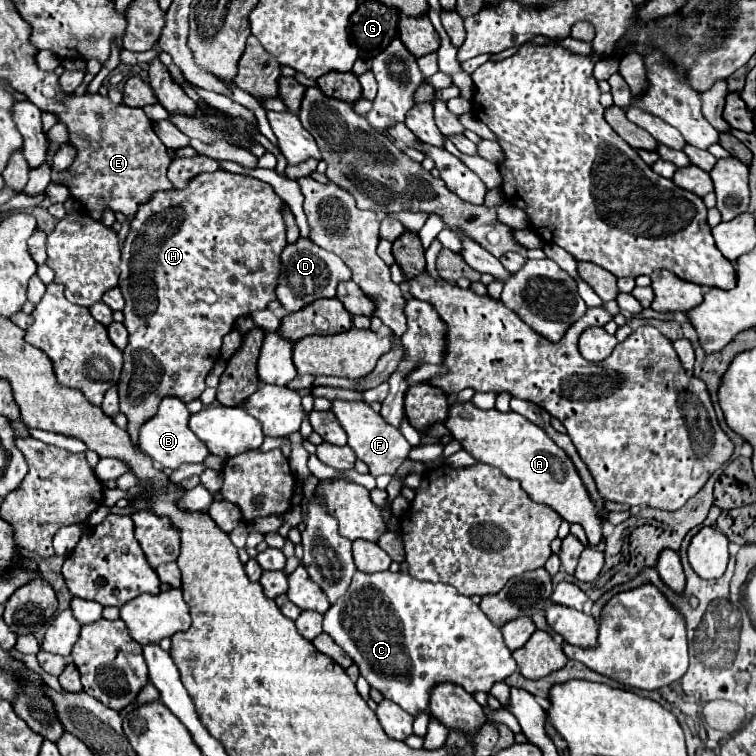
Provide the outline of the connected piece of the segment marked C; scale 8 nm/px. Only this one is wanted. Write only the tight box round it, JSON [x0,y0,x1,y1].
[323,572,517,714]

